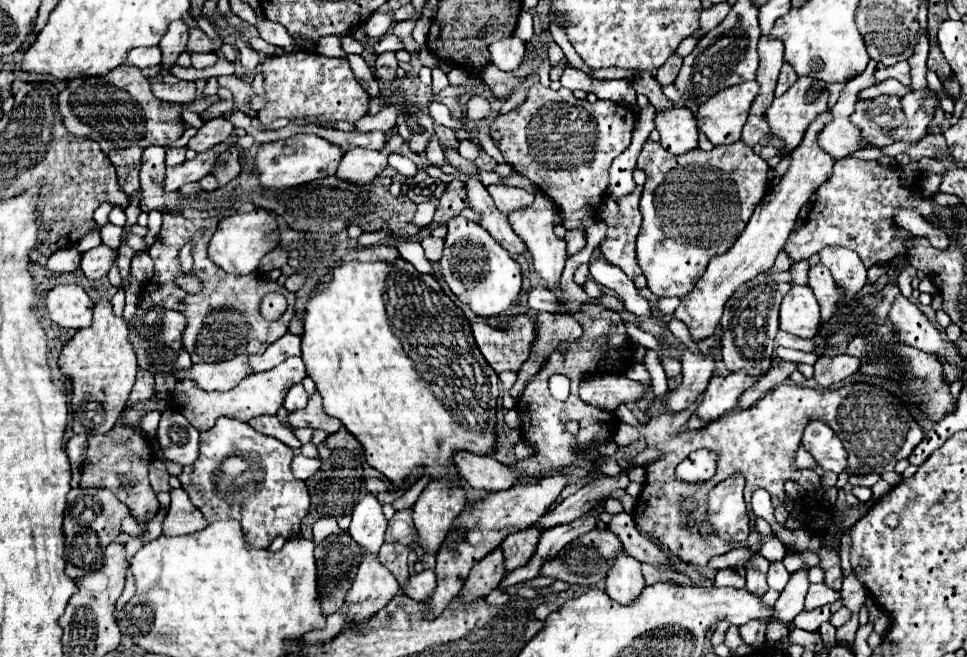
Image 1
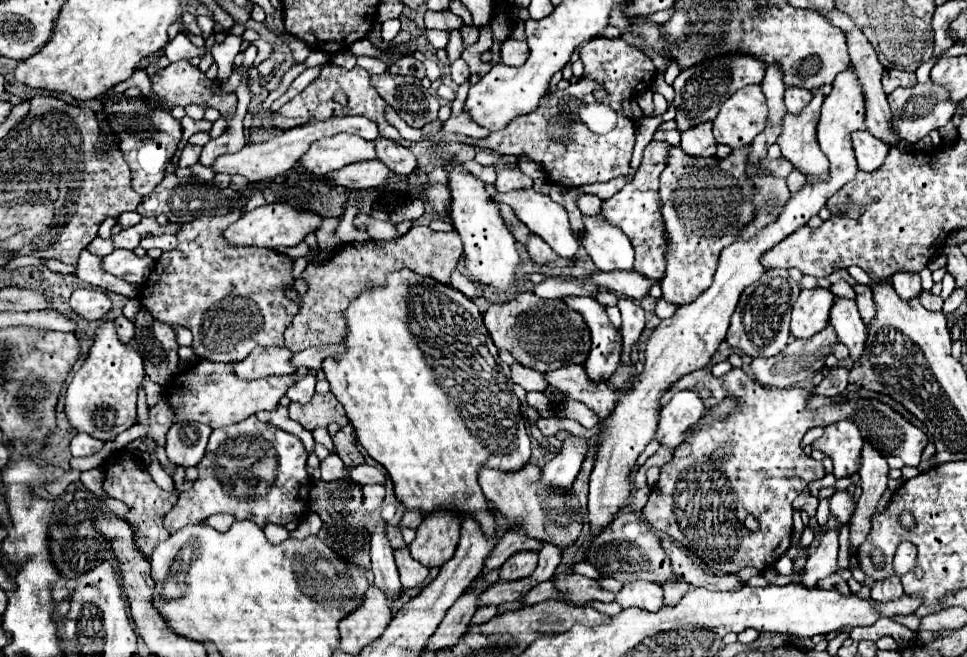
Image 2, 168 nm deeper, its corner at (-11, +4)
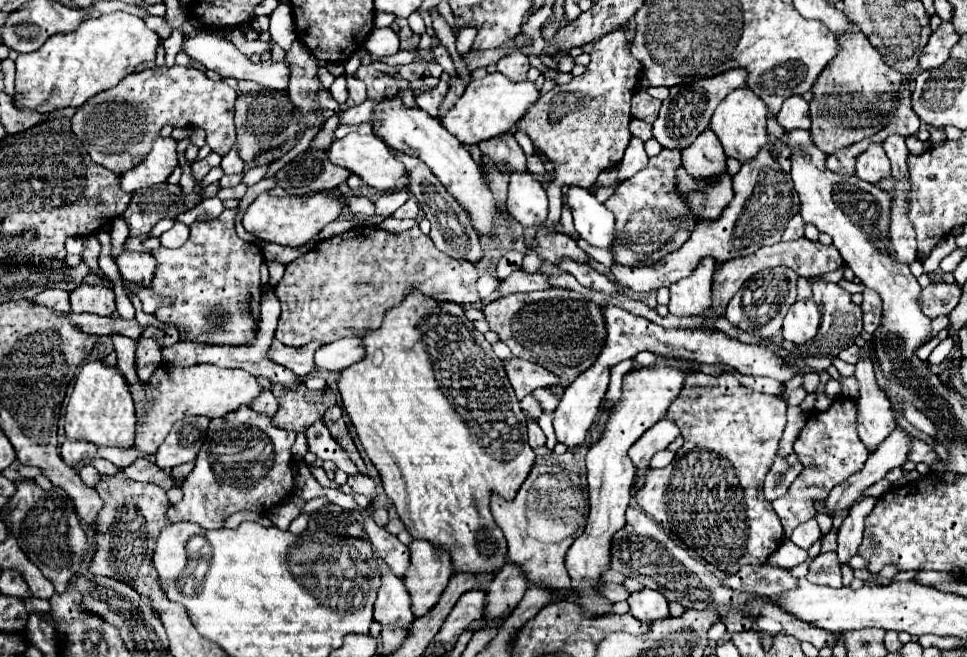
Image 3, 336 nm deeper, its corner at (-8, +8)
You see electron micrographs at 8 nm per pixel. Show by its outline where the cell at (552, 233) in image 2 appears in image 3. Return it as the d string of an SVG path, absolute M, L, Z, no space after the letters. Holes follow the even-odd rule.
M532 174L510 176L506 210L522 226L544 224L548 220L548 198L542 184Z

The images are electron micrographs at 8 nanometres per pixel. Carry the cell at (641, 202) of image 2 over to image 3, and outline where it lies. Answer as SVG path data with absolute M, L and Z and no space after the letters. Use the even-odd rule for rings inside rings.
M662 148L658 156L650 158L646 168L616 186L614 194L604 202L604 206L616 216L616 252L612 254L618 264L654 264L668 252L680 248L692 234L696 222L684 216L684 204L680 204L680 198L676 196L674 168L678 166L680 150Z

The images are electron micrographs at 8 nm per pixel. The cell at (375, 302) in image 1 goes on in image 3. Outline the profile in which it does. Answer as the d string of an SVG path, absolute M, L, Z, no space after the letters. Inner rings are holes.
M412 290L400 304L388 308L384 314L382 326L376 330L364 332L362 344L364 344L366 356L360 362L340 370L336 384L340 390L342 402L344 402L344 410L350 416L368 458L380 472L384 490L386 490L388 498L392 498L398 516L406 524L406 530L412 534L412 538L422 538L422 540L434 542L436 546L446 548L452 556L456 572L498 572L506 562L506 538L490 514L490 492L496 490L498 494L502 494L504 498L510 500L518 492L520 484L526 480L526 476L534 464L534 452L528 446L526 418L520 410L516 394L512 392L512 386L506 376L502 360L494 354L494 350L486 342L484 334L474 328L474 322L470 322L466 318L462 304L440 302L430 296L424 296L420 290Z

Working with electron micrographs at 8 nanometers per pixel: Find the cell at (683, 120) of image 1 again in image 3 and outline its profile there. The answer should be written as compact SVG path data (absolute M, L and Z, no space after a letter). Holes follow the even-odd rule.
M706 128L688 148L682 152L682 166L690 176L716 176L716 172L726 172L726 154L718 136Z

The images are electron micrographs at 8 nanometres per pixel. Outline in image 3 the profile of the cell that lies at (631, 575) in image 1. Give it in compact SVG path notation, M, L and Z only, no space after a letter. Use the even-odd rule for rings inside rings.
M644 588L644 590L632 592L632 596L628 596L628 604L630 604L630 614L640 622L652 622L656 618L670 616L668 602L658 590Z

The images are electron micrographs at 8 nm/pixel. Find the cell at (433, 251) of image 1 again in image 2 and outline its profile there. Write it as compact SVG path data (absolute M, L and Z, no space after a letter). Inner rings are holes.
M413 226L407 234L403 234L401 238L395 238L395 240L367 240L367 242L341 244L339 248L335 248L335 252L325 262L307 264L307 268L301 274L301 278L307 284L305 294L299 294L297 290L293 290L293 284L287 284L287 298L295 300L299 304L299 312L293 316L293 322L285 330L285 346L291 352L301 352L303 348L311 348L311 346L319 346L319 344L341 342L347 336L347 322L343 318L343 312L349 308L351 300L355 296L359 296L359 292L373 288L373 286L383 286L385 276L399 268L409 268L421 276L431 276L433 280L449 286L451 272L457 268L457 262L461 260L461 256L463 256L463 244L461 244L457 232L433 232L427 226Z

